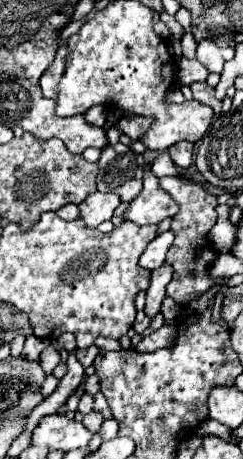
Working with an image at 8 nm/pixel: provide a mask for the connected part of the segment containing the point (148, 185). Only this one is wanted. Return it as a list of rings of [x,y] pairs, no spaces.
[[[147,165],[143,175],[143,189],[131,201],[129,209],[125,211],[125,219],[137,225],[151,225],[161,223],[165,217],[173,217],[177,211],[177,203],[165,191],[161,191],[159,179],[151,173]]]

